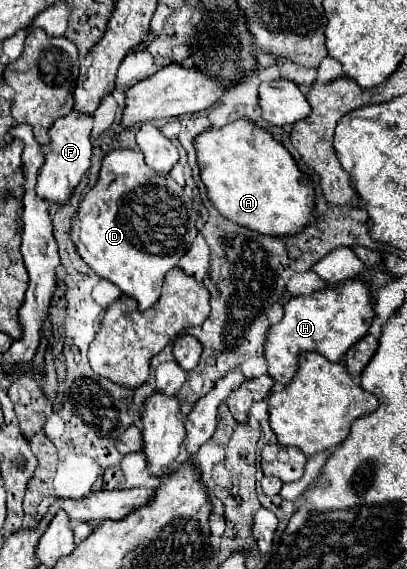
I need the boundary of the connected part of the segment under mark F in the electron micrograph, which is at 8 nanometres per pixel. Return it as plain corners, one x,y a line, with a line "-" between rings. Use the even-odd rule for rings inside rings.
71,110
67,116
57,118
49,130
49,146
45,152
45,164
37,174
37,194
55,204
67,202
73,188
81,182
83,174
87,174
91,166
91,128
93,116
79,114
79,110

